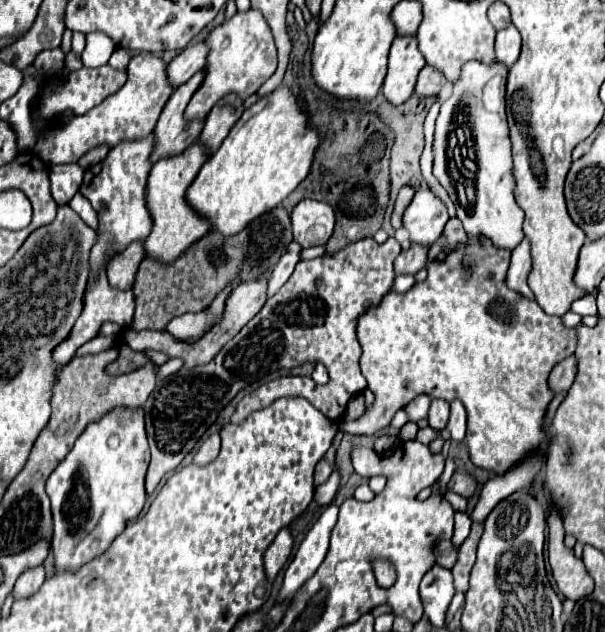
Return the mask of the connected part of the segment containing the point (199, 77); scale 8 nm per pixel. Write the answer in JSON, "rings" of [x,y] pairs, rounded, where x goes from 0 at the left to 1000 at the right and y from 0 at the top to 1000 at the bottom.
{"rings":[[[329,111],[312,130],[299,133],[273,165],[263,193],[253,206],[256,212],[256,237],[250,253],[266,253],[273,247],[286,247],[302,241],[309,231],[316,231],[332,206],[336,206],[336,190],[306,190],[302,177],[319,152],[319,146],[332,136],[339,123],[339,111]]]}

